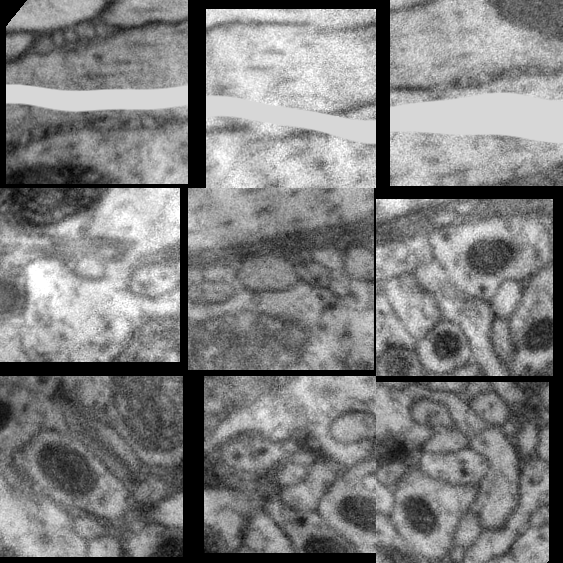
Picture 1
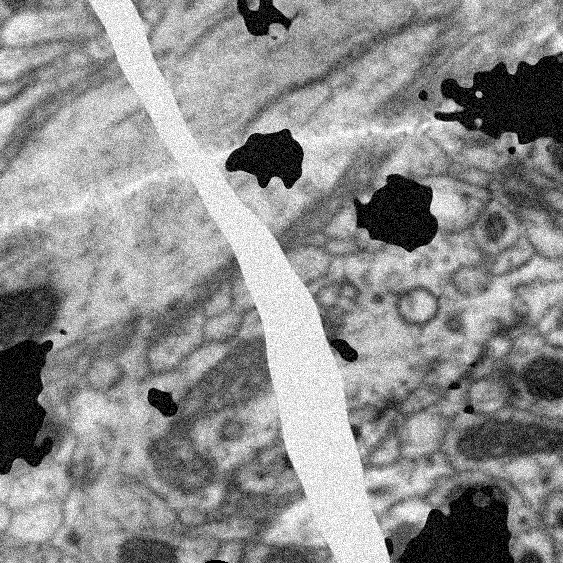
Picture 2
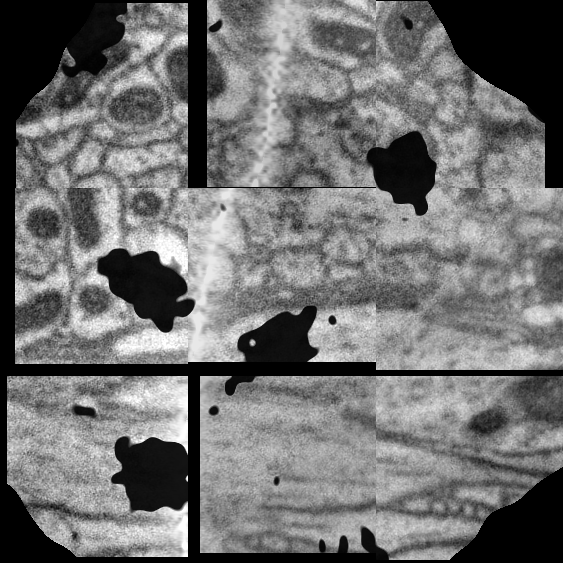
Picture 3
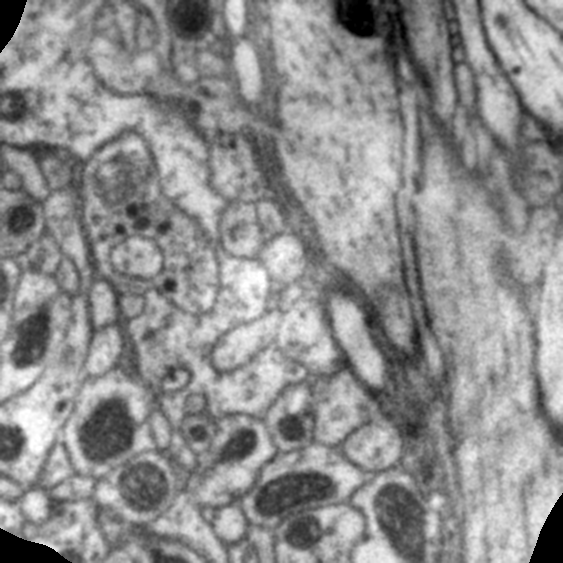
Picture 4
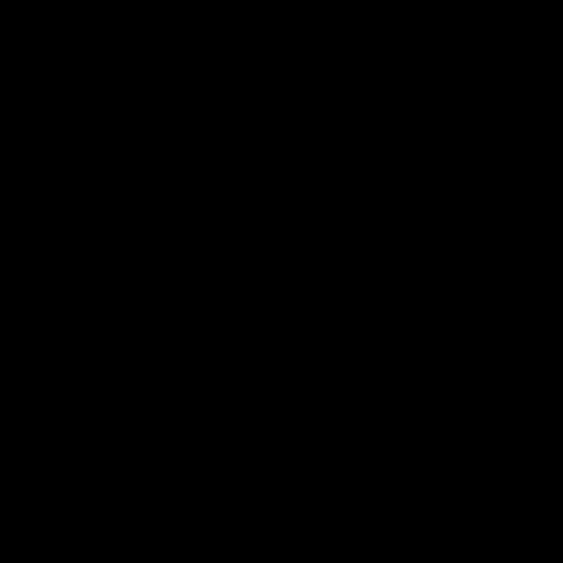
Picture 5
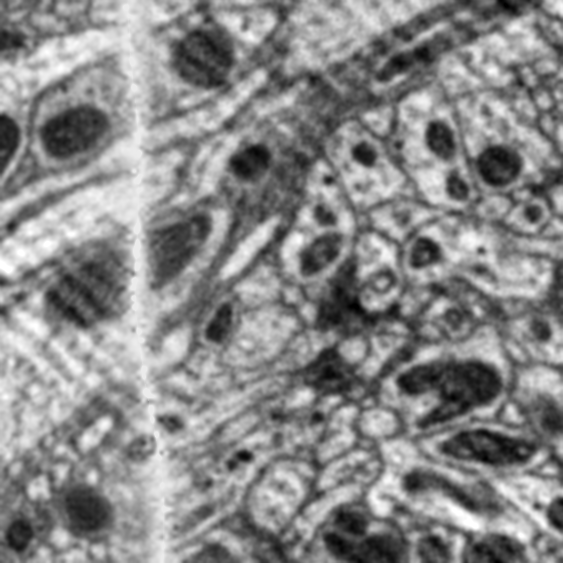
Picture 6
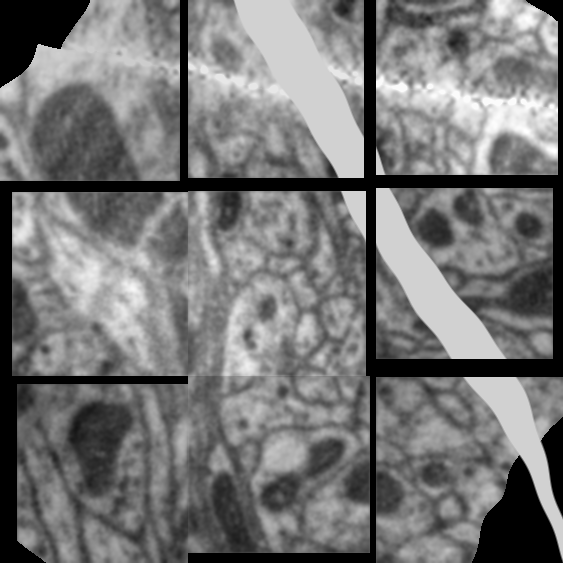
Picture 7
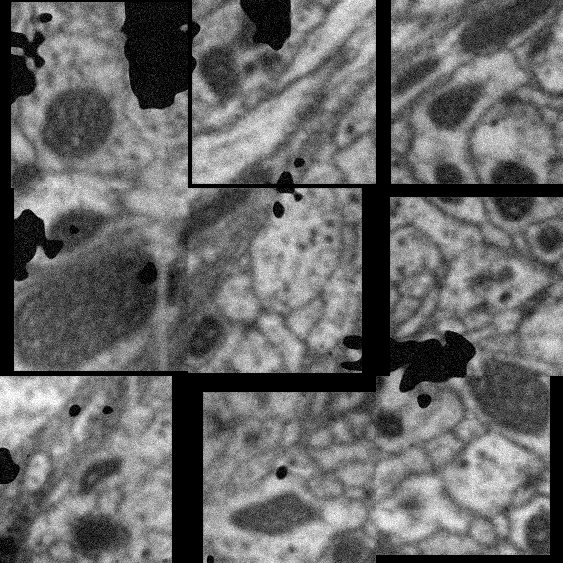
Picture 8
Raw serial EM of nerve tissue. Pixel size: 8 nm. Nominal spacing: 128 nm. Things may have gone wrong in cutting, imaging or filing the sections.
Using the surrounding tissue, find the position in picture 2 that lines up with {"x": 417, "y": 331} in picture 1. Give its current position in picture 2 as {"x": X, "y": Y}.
{"x": 462, "y": 218}

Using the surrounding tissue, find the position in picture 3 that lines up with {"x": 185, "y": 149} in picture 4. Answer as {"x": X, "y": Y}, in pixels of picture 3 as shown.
{"x": 440, "y": 215}

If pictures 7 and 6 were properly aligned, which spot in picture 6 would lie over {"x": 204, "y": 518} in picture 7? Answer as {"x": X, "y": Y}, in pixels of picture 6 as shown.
{"x": 379, "y": 49}

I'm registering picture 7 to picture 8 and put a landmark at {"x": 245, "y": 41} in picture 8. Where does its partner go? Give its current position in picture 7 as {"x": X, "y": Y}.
{"x": 108, "y": 469}

